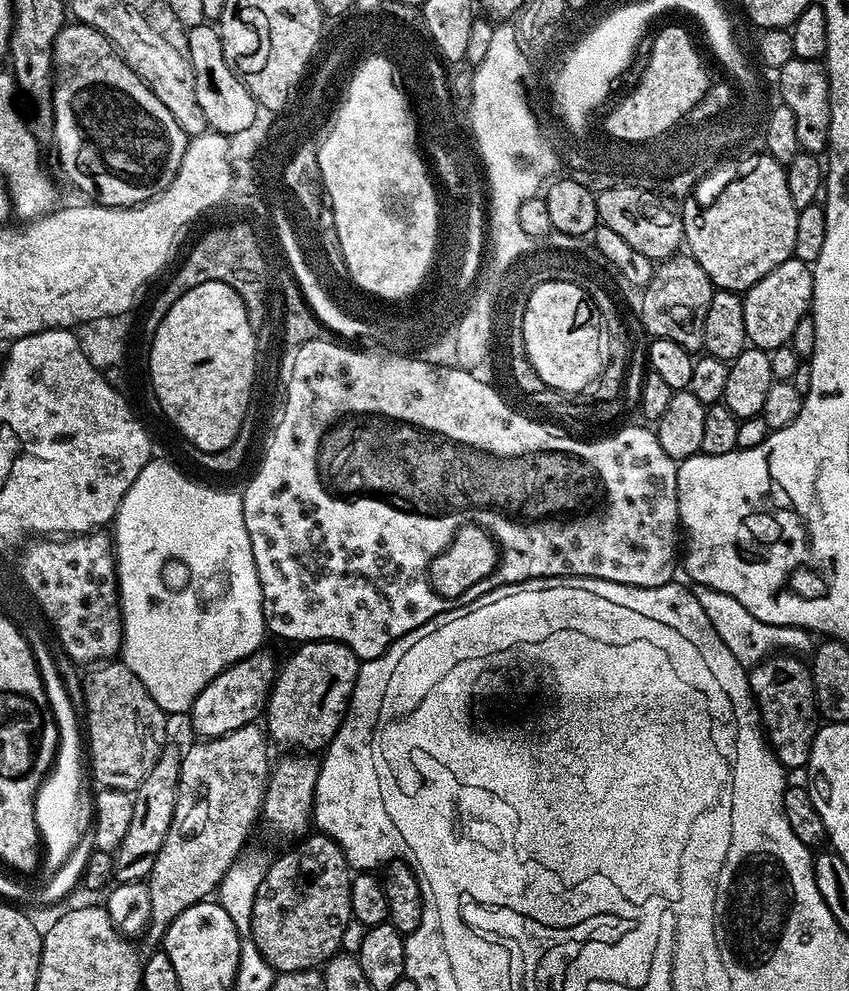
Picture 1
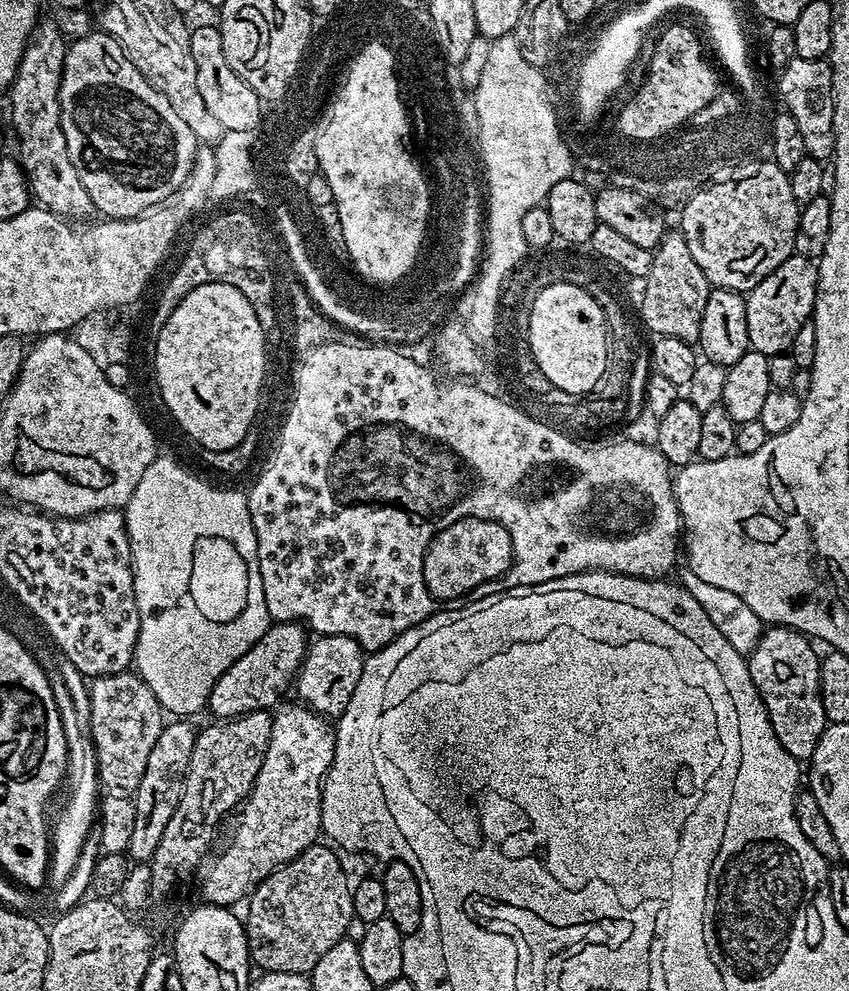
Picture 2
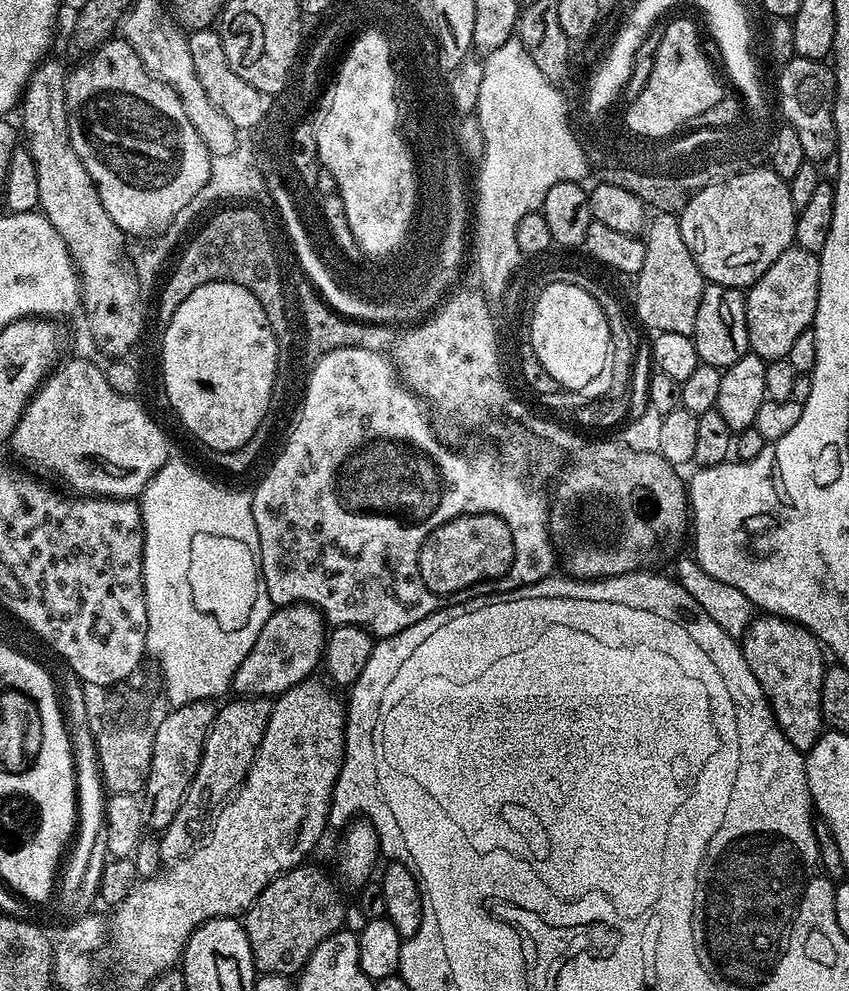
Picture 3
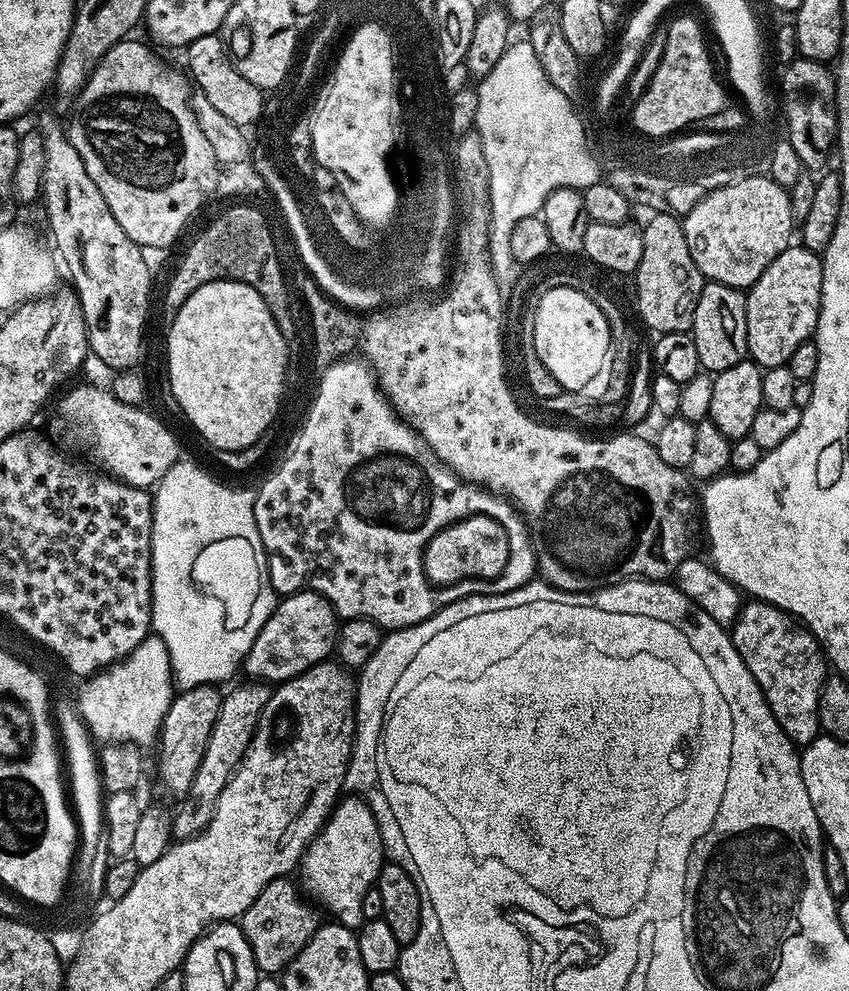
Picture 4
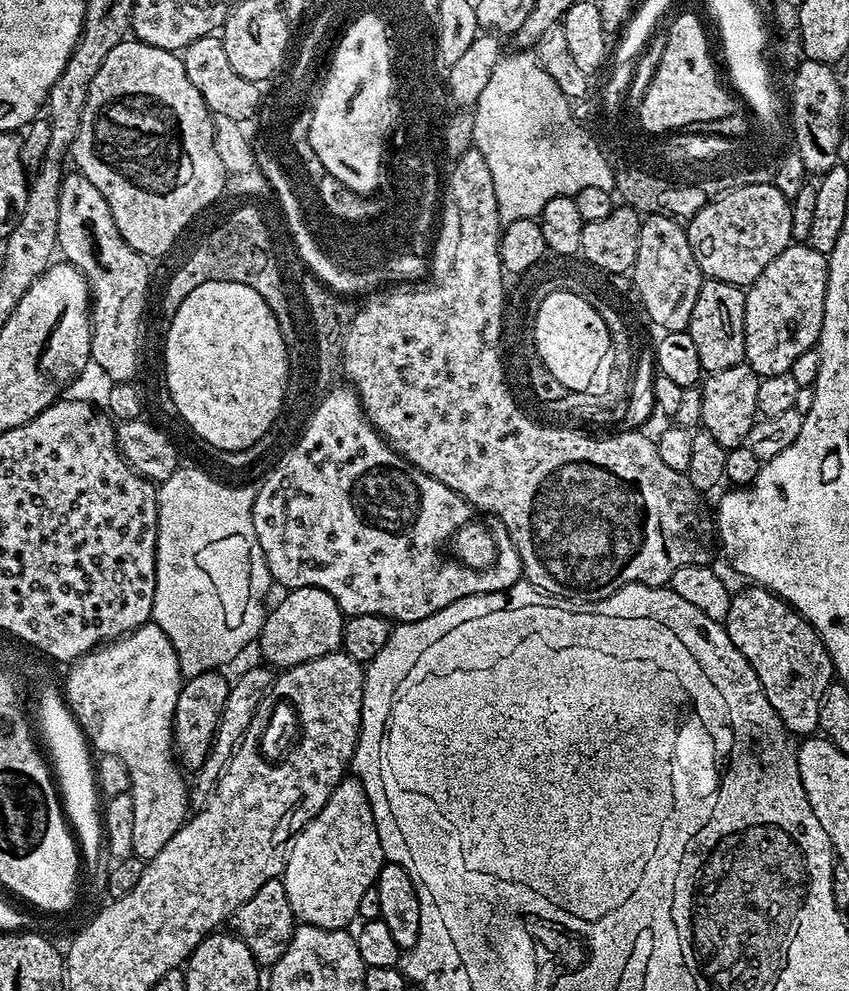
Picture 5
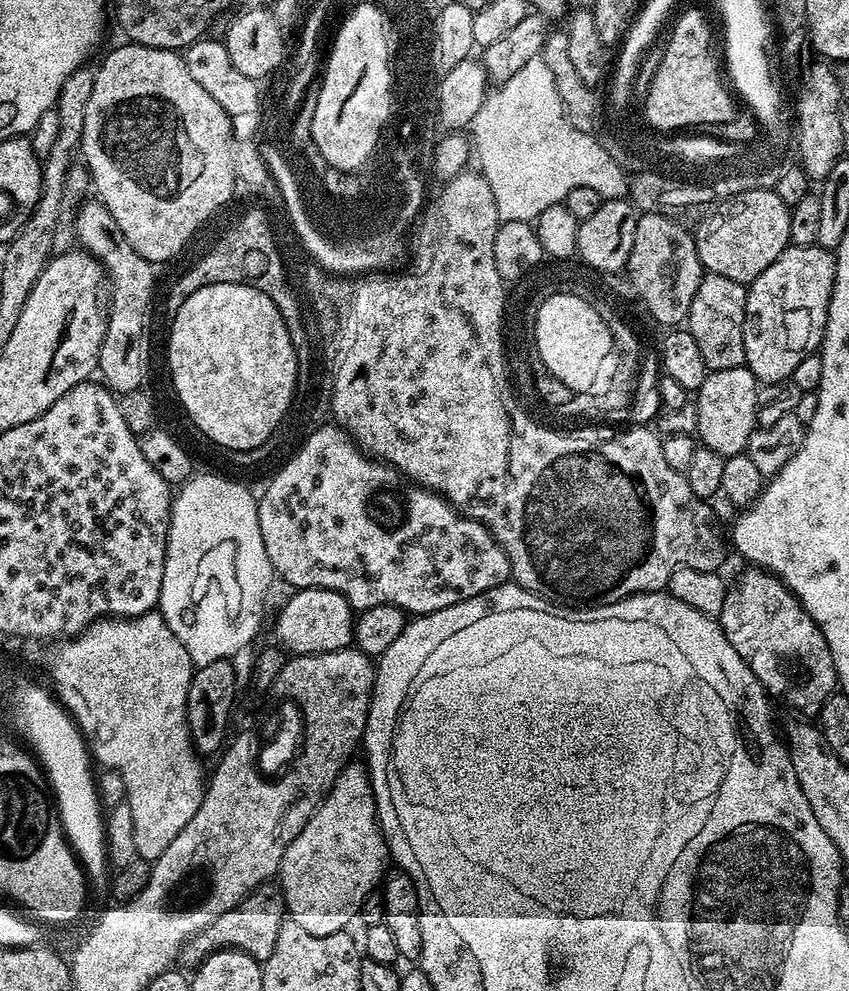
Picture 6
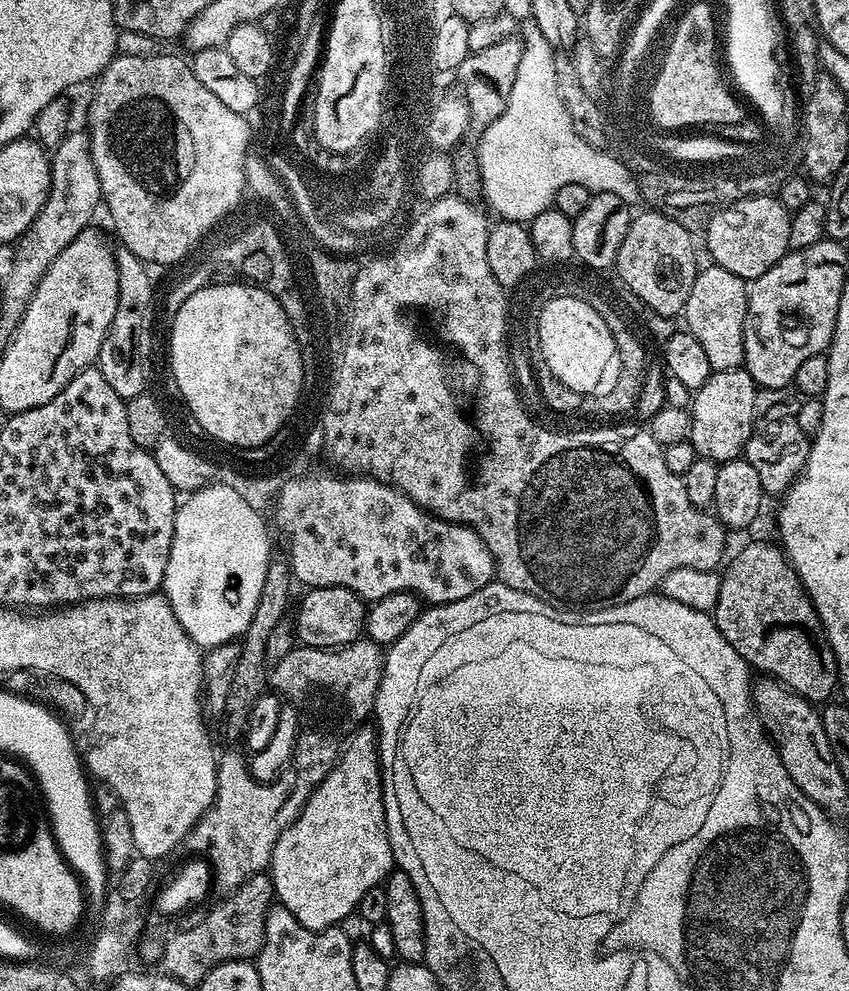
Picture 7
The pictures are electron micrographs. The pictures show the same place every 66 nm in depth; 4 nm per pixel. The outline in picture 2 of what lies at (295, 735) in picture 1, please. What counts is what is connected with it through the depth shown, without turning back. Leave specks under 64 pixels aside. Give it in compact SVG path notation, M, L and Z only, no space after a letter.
M317 635L308 645L308 652L296 673L294 692L312 711L325 718L338 718L346 710L350 702L350 694L354 694L354 686L358 686L358 678L362 678L362 666L366 653L354 638L349 636Z

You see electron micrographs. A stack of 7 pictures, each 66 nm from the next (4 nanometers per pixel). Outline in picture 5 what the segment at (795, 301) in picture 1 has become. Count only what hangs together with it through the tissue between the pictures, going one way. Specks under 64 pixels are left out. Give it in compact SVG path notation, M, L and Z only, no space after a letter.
M804 242L788 245L747 289L744 298L744 359L757 376L791 372L794 358L817 347L828 285L828 256Z

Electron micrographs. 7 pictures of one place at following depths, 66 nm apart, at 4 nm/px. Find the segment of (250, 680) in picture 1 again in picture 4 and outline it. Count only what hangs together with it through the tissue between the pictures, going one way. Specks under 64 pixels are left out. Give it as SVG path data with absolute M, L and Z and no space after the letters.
M296 592L292 596L283 597L273 608L270 618L262 626L258 638L254 638L254 646L246 654L242 668L248 671L256 682L283 682L293 680L298 674L310 670L315 664L323 664L333 655L336 647L338 617L332 608L332 603L317 592Z

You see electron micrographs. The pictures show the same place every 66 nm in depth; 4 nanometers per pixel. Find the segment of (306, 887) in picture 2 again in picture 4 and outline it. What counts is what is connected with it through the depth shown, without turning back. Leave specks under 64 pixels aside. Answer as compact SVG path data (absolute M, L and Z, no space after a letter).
M281 878L267 884L262 894L254 898L252 905L238 920L240 929L252 948L256 967L264 974L283 973L288 963L298 958L298 954L304 949L306 942L310 942L318 927L317 909L305 899L301 889L297 885L296 889L290 881L291 879Z

